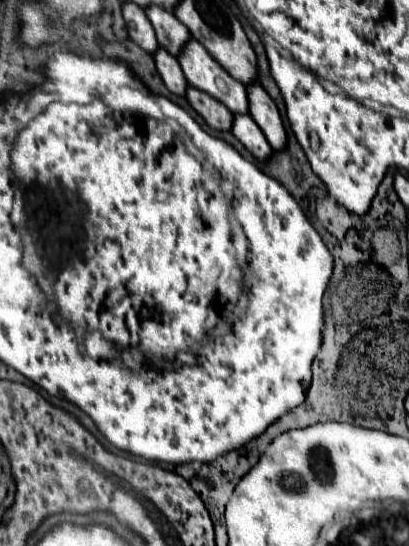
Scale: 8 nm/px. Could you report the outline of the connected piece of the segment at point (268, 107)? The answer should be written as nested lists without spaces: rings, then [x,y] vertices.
[[[259,83],[247,87],[247,93],[249,93],[249,109],[253,121],[261,127],[273,151],[281,151],[281,147],[285,147],[285,127],[279,109],[275,107],[273,99],[263,91]]]

